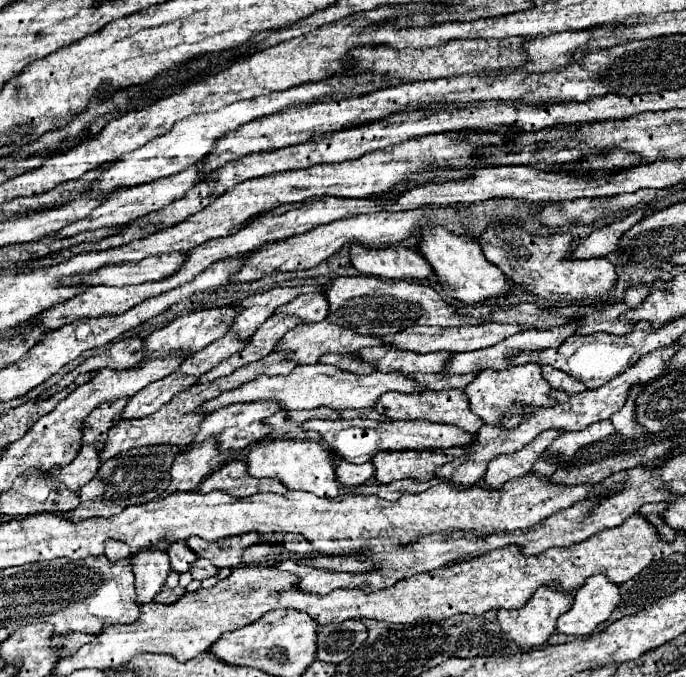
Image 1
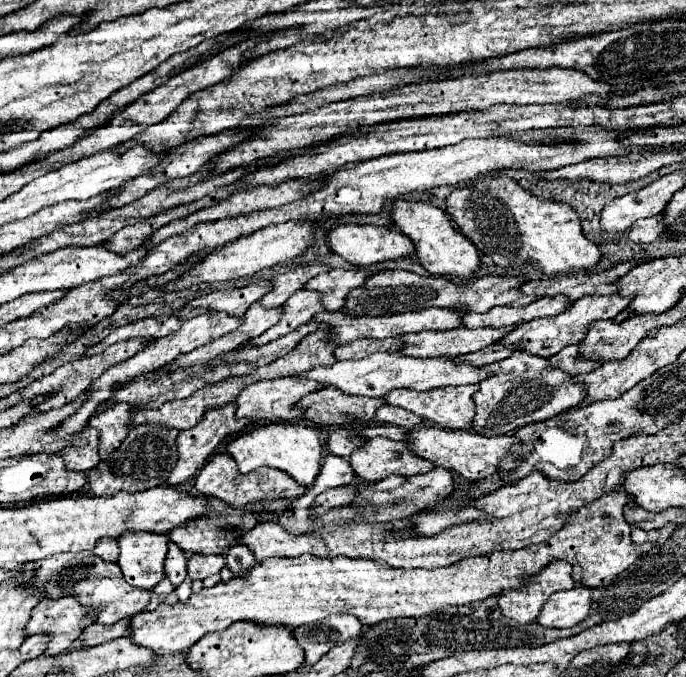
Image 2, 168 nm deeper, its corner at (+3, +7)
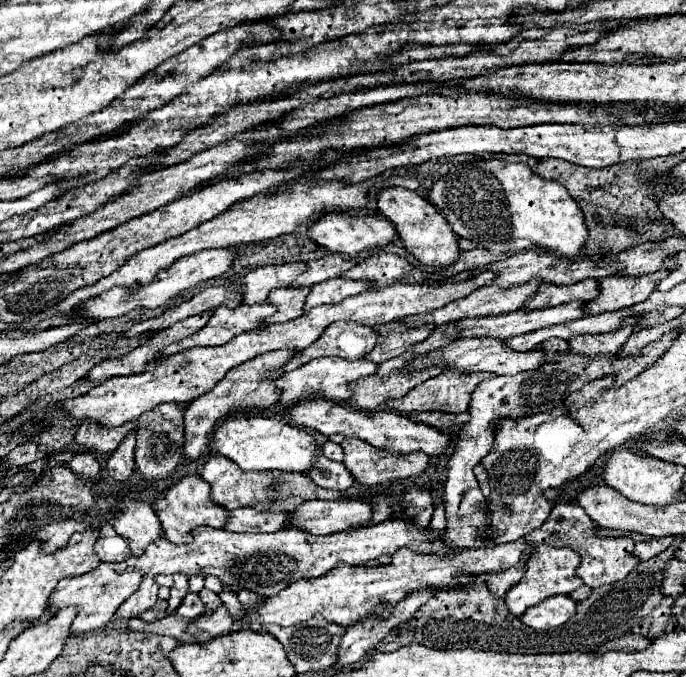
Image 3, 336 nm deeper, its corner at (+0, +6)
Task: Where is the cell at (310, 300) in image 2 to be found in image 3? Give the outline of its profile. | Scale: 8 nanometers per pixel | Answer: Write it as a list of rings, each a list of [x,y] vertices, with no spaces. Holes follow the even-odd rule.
[[[344,277],[328,279],[322,281],[320,285],[312,285],[306,303],[304,303],[304,313],[308,313],[312,307],[324,305],[324,303],[340,303],[350,295],[364,293],[368,289],[368,281],[352,281]]]

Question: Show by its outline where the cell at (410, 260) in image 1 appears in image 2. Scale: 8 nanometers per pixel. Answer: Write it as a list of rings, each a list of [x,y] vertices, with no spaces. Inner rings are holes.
[[[339,224],[327,232],[327,246],[335,254],[339,254],[343,260],[359,268],[369,268],[383,260],[397,260],[401,256],[409,256],[411,252],[415,252],[413,242],[405,234],[397,232],[395,228],[389,230],[387,226],[373,226],[373,224],[363,224],[363,226],[361,224]]]

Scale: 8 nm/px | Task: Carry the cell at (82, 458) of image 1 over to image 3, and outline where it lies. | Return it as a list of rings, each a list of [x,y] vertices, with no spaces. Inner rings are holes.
[[[128,421],[128,423],[124,423],[120,427],[112,427],[112,429],[104,429],[94,423],[84,423],[78,427],[78,431],[74,435],[74,443],[78,445],[80,451],[108,455],[120,445],[124,435],[132,429],[136,429],[136,421]]]

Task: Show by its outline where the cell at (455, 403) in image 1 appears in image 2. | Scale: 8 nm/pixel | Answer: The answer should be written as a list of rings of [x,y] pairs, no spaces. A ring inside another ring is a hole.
[[[467,384],[467,386],[445,386],[445,388],[433,388],[427,392],[417,392],[409,388],[397,388],[385,396],[387,404],[405,408],[409,412],[415,412],[417,416],[425,416],[429,424],[453,428],[453,430],[465,430],[469,428],[473,416],[475,416],[475,404],[471,400],[473,392],[479,388],[479,384]]]

